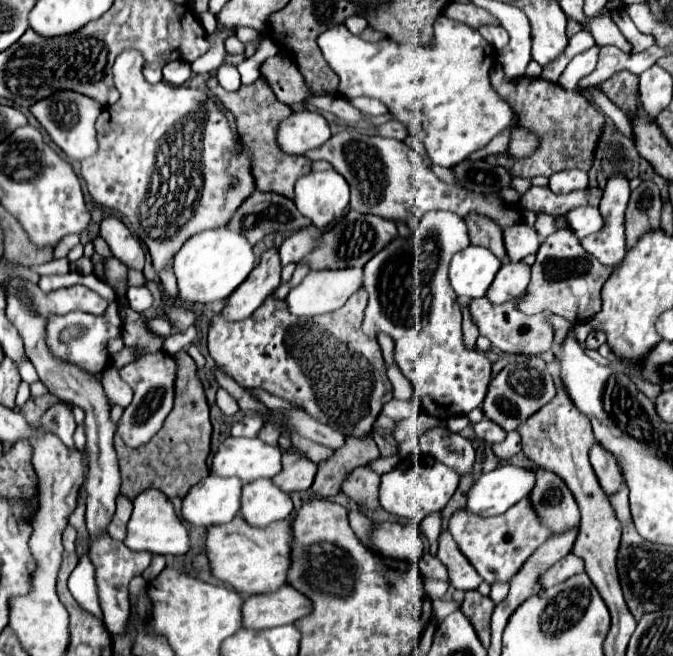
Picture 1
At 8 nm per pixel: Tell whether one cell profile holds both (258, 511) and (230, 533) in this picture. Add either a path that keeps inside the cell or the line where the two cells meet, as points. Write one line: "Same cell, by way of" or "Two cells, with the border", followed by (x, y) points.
Two cells, with the border (239, 514), (248, 522), (248, 525), (261, 528), (268, 527), (268, 525), (271, 525), (272, 523), (277, 523), (278, 521), (290, 519)

